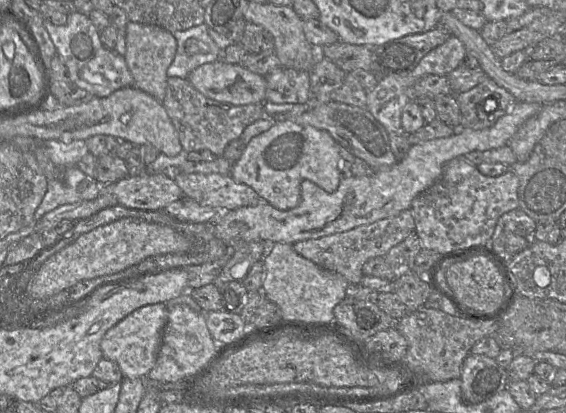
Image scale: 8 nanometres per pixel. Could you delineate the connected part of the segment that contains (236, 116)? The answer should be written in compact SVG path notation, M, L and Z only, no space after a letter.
M168 77L163 106L170 117L184 150L210 150L216 157L223 155L227 145L242 135L245 128L265 117L262 103L233 105L210 99L195 89L187 78Z

